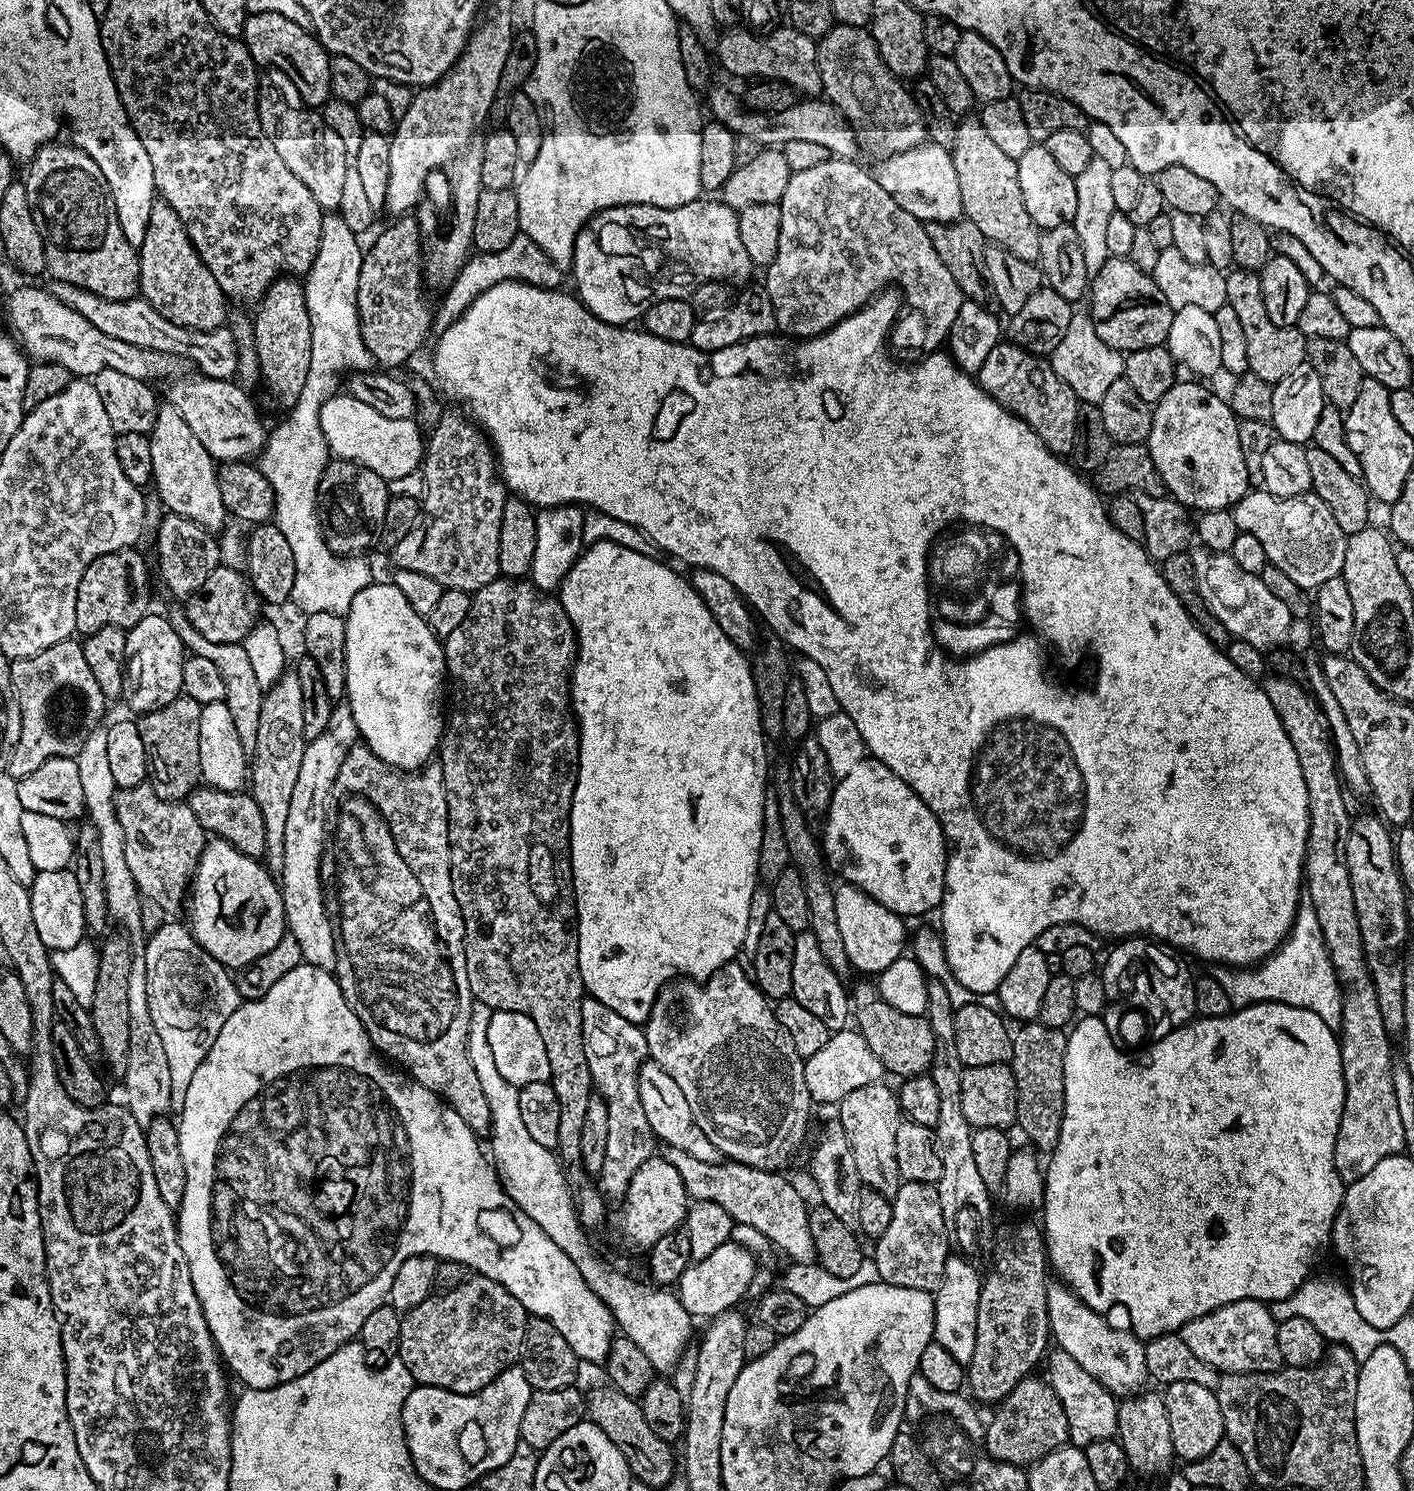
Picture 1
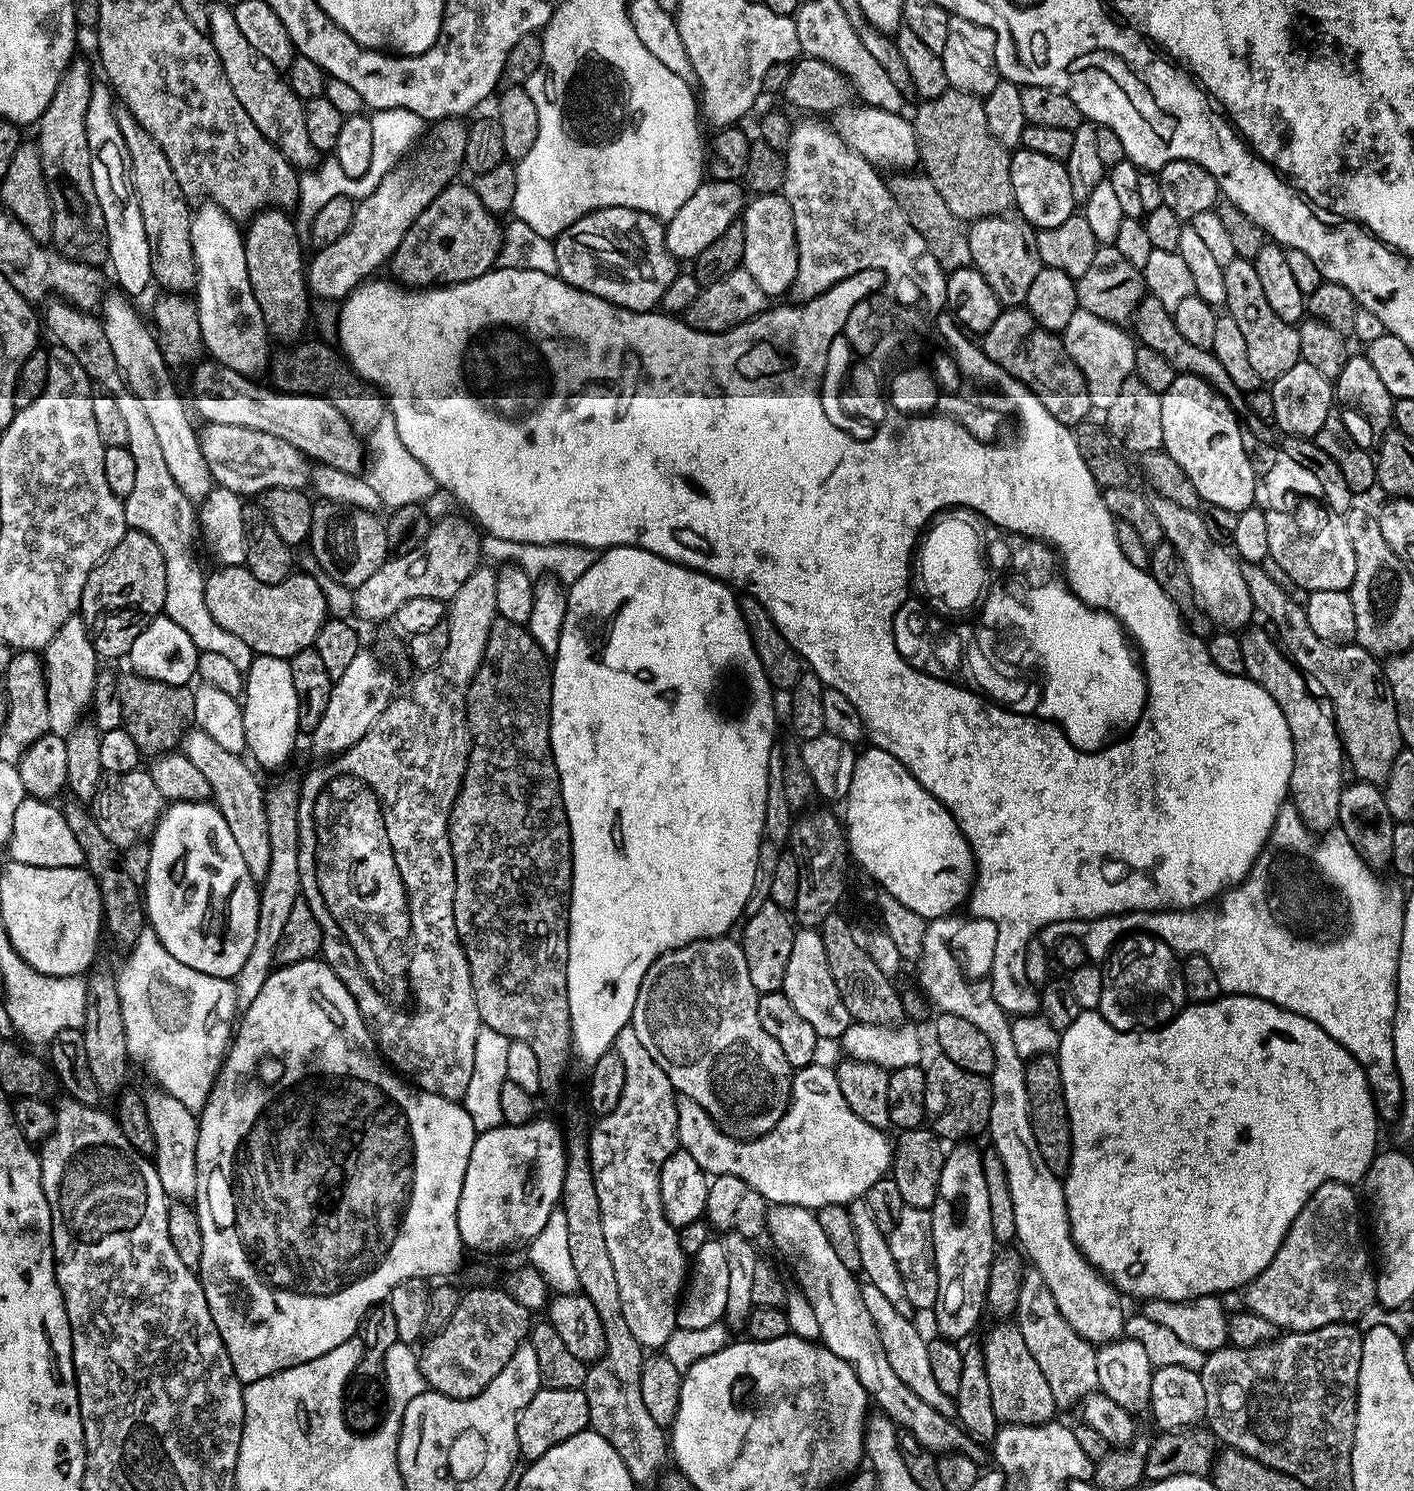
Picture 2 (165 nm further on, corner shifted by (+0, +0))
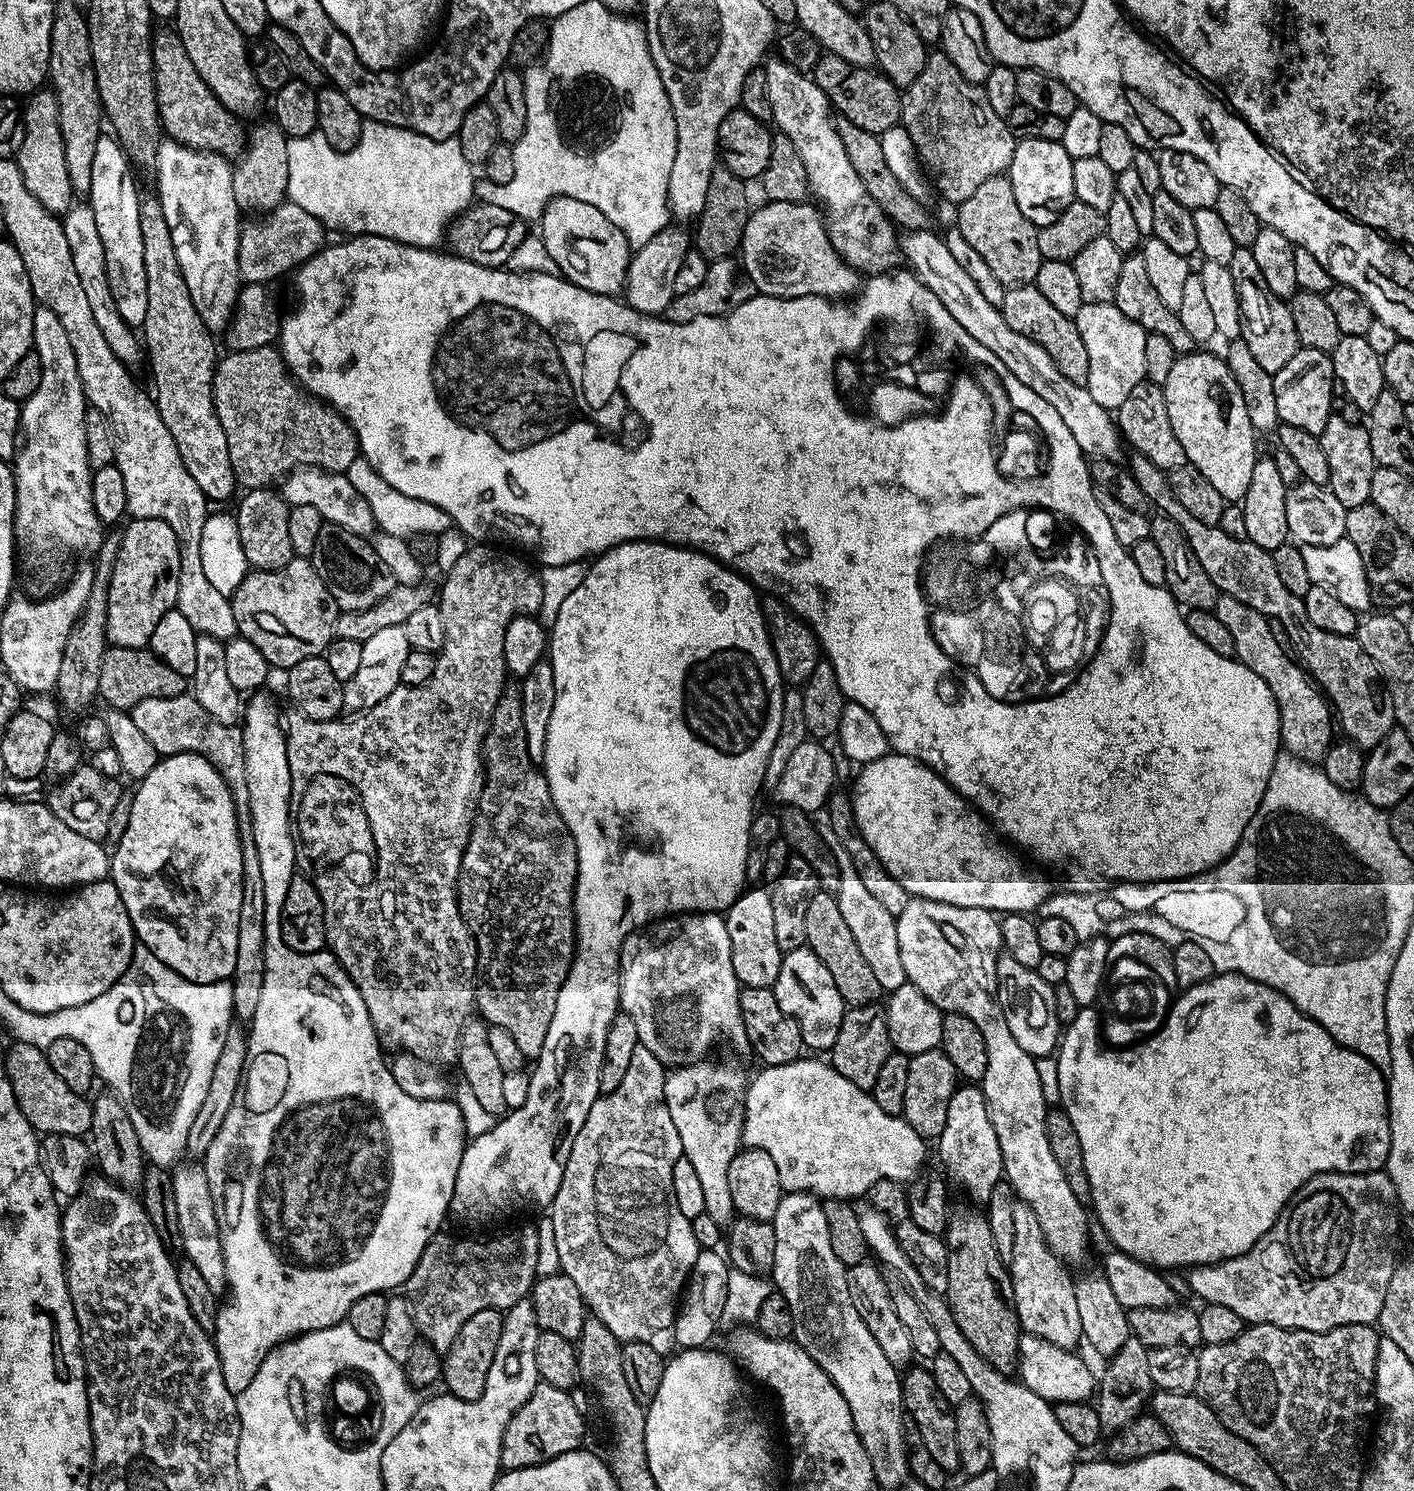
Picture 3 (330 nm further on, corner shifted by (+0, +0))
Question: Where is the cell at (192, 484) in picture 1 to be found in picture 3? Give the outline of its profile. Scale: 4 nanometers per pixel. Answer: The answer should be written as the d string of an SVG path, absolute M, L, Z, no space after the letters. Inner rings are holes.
M73 203L67 212L63 213L62 223L66 242L70 245L70 258L74 258L74 271L78 273L78 279L82 282L82 291L85 292L87 300L90 301L90 310L94 313L94 322L102 330L106 343L110 350L122 363L135 366L142 360L142 340L134 333L133 325L127 324L118 314L118 306L114 306L114 294L110 294L110 278L106 270L106 250L102 246L102 234L98 234L98 222L94 222L94 210L91 203Z

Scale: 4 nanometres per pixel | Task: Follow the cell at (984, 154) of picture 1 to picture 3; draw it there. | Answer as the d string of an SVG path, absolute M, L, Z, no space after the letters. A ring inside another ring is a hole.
M943 50L929 51L926 66L922 66L922 74L918 74L918 78L914 78L914 82L903 89L902 128L908 131L917 154L924 159L937 190L952 206L959 206L966 198L970 198L970 194L974 194L974 190L978 190L986 178L1005 175L1018 143L1016 135L1008 129L1007 119L990 107L983 86L962 78L958 66L950 62Z

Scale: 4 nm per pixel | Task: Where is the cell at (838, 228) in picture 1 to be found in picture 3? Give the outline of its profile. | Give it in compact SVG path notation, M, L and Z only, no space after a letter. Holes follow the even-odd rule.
M779 58L770 60L763 69L766 94L773 111L771 123L782 135L790 138L790 142L794 142L802 158L802 166L806 166L808 186L811 195L817 196L815 199L822 209L834 250L838 250L838 254L856 271L870 274L890 270L888 268L902 260L897 227L870 196L862 178L858 178L858 170L854 170L854 162L850 162L850 154L846 154L846 146L842 146L826 94L809 73L799 72Z

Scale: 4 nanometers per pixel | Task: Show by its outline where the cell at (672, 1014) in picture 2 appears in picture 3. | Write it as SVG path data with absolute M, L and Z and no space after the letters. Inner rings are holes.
M685 912L655 921L647 930L628 937L622 949L620 967L620 1012L634 1018L640 1047L650 1050L661 1064L683 1066L703 1060L711 1053L708 1051L719 1036L725 1036L736 1048L748 1048L740 1009L742 986L734 974L730 934L726 934L726 922L721 913Z

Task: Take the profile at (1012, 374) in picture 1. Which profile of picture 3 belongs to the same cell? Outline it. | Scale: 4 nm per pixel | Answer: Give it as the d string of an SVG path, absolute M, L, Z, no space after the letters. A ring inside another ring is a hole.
M1035 283L1009 287L1004 293L1000 311L1004 313L1010 330L1018 330L1018 334L1038 342L1038 346L1042 346L1042 350L1050 354L1054 366L1058 366L1058 370L1062 370L1062 374L1066 374L1070 382L1087 385L1090 357L1086 354L1085 344L1082 343L1082 334L1078 334L1075 319L1060 313L1042 294L1042 290L1036 288Z

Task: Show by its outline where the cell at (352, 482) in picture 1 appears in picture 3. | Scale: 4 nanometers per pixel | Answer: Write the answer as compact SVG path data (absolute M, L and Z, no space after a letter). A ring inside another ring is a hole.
M324 523L318 530L318 542L314 546L311 557L318 578L326 586L326 590L334 598L340 612L366 610L374 606L397 583L390 570L375 553L373 545L365 537L354 534L337 524Z

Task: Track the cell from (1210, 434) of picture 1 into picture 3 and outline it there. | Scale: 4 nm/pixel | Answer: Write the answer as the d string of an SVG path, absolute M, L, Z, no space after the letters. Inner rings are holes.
M1200 351L1177 355L1174 367L1170 370L1170 378L1166 378L1162 386L1166 398L1166 414L1170 414L1170 426L1174 426L1174 434L1178 434L1182 450L1186 450L1188 463L1202 470L1202 475L1210 481L1214 490L1218 490L1218 494L1224 496L1225 501L1240 502L1250 486L1250 474L1254 474L1258 459L1258 433L1250 426L1250 414L1246 414L1242 390L1238 390L1238 382L1234 382L1234 374L1230 374L1227 359L1220 357L1219 360L1212 352Z

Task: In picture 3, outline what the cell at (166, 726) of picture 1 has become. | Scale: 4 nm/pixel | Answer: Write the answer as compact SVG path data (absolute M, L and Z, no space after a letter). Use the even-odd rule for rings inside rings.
M109 647L102 658L102 674L98 678L100 696L112 710L130 710L142 698L174 698L189 691L189 677L178 674L178 670L166 666L148 648Z

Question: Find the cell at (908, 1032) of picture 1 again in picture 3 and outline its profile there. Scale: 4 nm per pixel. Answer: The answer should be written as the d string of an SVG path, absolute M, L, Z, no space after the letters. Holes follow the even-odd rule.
M816 891L814 898L810 898L810 906L806 906L806 947L814 950L826 970L830 970L830 978L834 978L834 986L838 986L838 994L842 994L848 1008L876 1004L882 996L878 978L870 970L865 956L858 951L858 942L854 942L854 934L850 934L850 926L846 926L842 910L838 910L835 895L824 891Z

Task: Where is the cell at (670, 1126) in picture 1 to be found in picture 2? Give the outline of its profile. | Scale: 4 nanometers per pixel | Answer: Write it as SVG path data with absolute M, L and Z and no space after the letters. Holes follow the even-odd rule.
M813 1062L799 1069L792 1078L792 1095L788 1101L788 1111L784 1117L764 1136L753 1140L737 1140L716 1125L698 1102L680 1096L676 1101L676 1139L679 1147L698 1162L705 1174L712 1176L733 1176L742 1178L746 1186L754 1186L758 1194L769 1205L794 1204L803 1208L819 1210L831 1204L851 1205L851 1200L867 1197L874 1182L885 1179L892 1167L893 1141L883 1128L870 1126L858 1114L846 1106L838 1078L831 1067L823 1068L820 1062Z

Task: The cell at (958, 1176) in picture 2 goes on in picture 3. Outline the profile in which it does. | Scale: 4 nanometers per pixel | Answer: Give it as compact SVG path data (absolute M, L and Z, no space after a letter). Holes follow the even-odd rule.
M972 1082L957 1087L956 1093L950 1098L950 1106L946 1106L946 1126L942 1126L938 1144L947 1179L955 1187L957 1184L970 1199L977 1200L972 1202L980 1206L987 1205L994 1186L1005 1179L1005 1175L1002 1146L998 1146L998 1134L994 1134L994 1122L990 1122L983 1087Z

